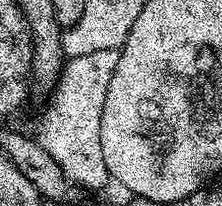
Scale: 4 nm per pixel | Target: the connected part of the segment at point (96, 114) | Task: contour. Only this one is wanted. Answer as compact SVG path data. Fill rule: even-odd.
M89 57L67 58L57 79L52 101L40 120L38 139L46 154L58 162L65 176L83 188L104 188L110 184L102 158L102 106L106 106L106 83L88 84Z

